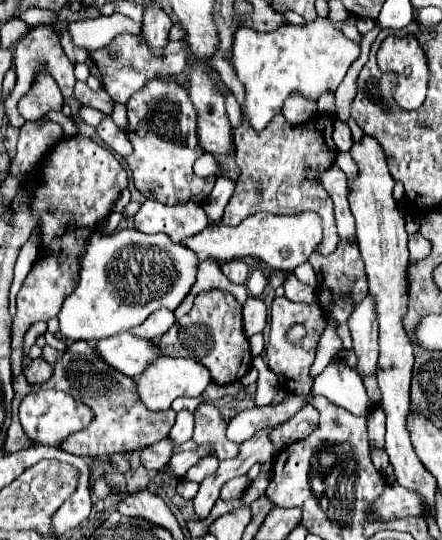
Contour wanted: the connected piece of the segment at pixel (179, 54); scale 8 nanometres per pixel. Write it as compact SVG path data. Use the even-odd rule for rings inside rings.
M60 21L56 25L56 33L60 35L60 41L62 41L66 55L70 57L72 63L86 63L90 67L90 73L98 77L104 91L116 103L126 103L134 93L142 91L142 85L146 85L150 79L168 79L172 75L180 75L184 71L184 67L188 67L190 57L192 57L190 55L190 43L186 43L186 39L184 41L170 41L164 55L158 57L146 45L138 45L134 35L128 35L128 33L118 35L110 43L110 49L116 53L116 57L110 57L108 49L98 49L98 51L78 49L78 47L74 47L74 43L72 43L68 31L66 31L66 25L68 25L68 21Z

